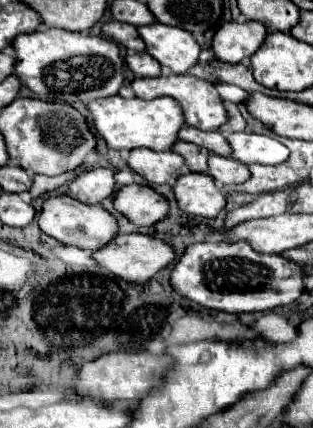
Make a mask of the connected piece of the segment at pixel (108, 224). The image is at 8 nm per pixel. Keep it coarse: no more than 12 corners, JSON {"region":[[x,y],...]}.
{"region":[[48,198],[38,224],[68,246],[98,250],[118,232],[100,204]]}

